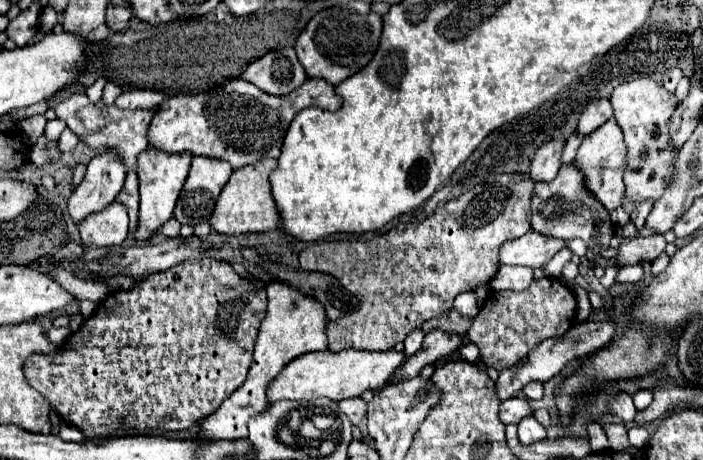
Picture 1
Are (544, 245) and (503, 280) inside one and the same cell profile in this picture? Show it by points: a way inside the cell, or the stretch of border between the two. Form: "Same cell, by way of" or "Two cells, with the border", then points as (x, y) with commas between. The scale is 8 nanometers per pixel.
Two cells, with the border (507, 267), (527, 266), (528, 268), (531, 268), (533, 271)

